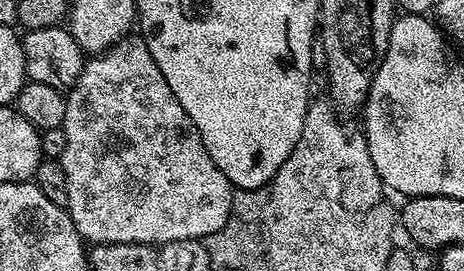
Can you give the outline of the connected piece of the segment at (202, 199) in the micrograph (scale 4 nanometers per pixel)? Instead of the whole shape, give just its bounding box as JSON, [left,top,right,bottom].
[61,39,233,247]

